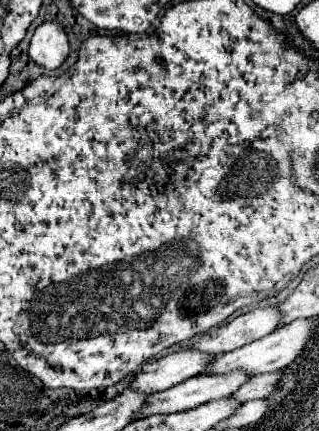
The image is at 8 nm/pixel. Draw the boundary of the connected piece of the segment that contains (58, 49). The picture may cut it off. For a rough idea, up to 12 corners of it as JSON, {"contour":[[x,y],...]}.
{"contour":[[59,21],[41,23],[29,57],[57,69],[69,55],[69,39]]}

